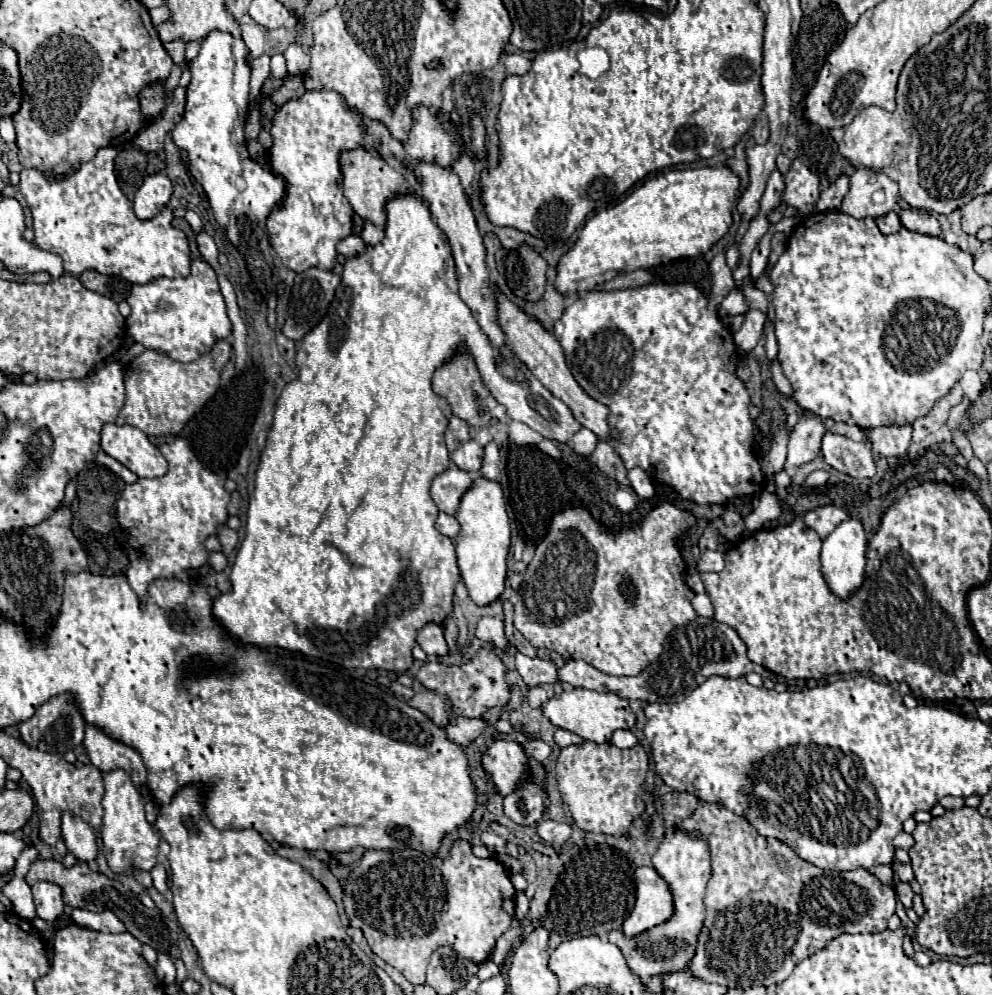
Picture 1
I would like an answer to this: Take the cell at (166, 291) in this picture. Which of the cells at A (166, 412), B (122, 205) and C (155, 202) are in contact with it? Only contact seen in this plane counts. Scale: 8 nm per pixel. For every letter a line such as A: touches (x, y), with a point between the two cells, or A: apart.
A: touches (184, 362)
B: touches (167, 276)
C: apart

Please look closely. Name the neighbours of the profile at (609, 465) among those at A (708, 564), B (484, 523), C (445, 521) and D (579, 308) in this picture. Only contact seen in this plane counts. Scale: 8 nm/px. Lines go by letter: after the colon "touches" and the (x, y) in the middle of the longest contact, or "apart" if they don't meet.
A: apart
B: apart
C: apart
D: touches (619, 456)

